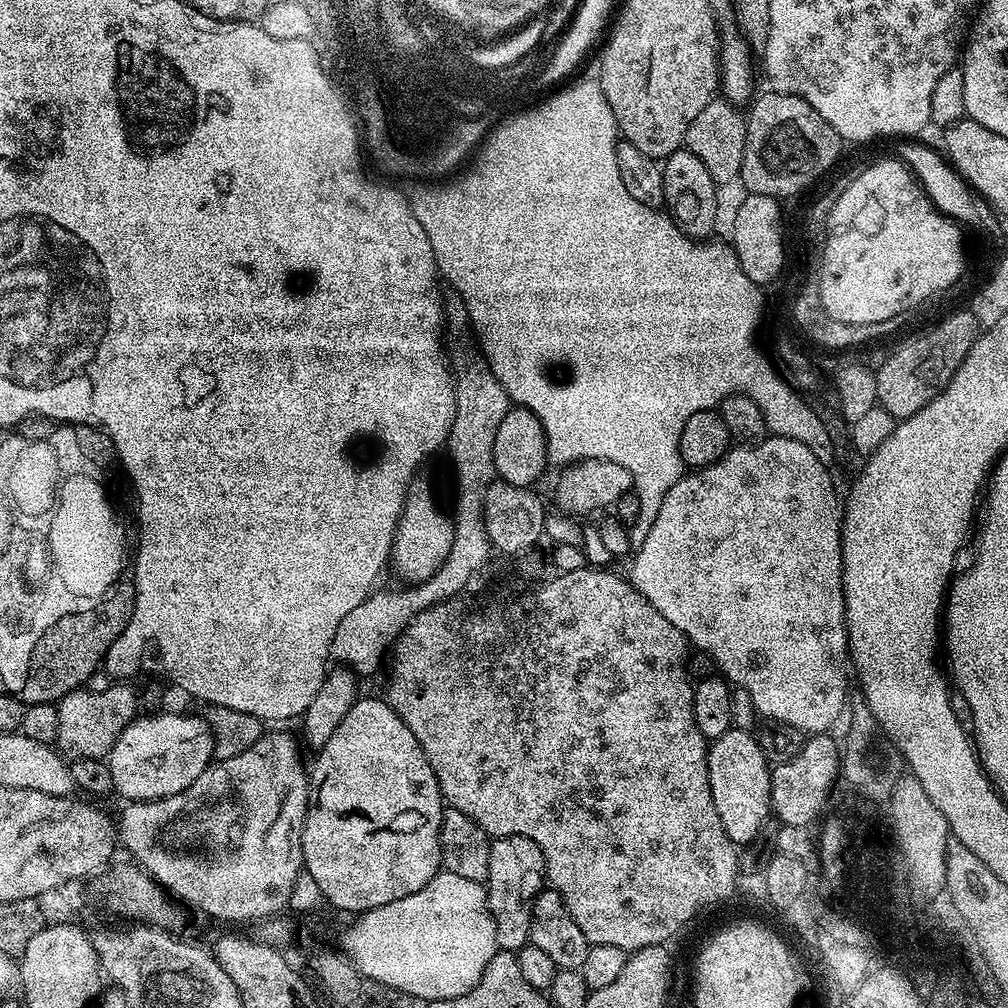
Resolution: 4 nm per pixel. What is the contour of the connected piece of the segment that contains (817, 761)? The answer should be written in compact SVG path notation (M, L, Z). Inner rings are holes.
M818 737L813 741L805 739L804 745L798 750L798 754L794 754L794 758L772 768L772 812L781 825L790 824L805 828L815 821L816 809L825 802L825 793L828 793L828 787L832 784L836 763L832 744Z

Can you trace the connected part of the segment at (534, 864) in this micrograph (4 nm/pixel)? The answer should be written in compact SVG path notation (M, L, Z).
M502 836L493 839L488 846L488 909L492 920L496 923L496 946L502 952L519 953L523 944L529 943L530 922L532 921L532 907L536 895L546 884L544 871L544 852L530 838L525 836Z

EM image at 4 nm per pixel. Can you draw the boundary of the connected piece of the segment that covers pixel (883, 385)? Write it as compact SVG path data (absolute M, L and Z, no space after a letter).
M970 310L952 312L941 324L933 326L921 336L904 340L875 369L876 398L879 407L885 408L897 421L909 420L922 406L926 406L950 382L966 354L974 346L982 326Z

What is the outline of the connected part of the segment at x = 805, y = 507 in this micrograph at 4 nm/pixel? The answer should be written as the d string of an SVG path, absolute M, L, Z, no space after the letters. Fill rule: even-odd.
M771 434L759 440L756 444L740 444L739 446L729 447L728 453L721 460L714 462L705 468L698 468L689 471L680 477L678 482L674 482L674 486L670 486L670 490L662 498L662 507L658 510L658 518L654 518L654 526L650 526L650 534L646 534L646 542L642 542L640 548L635 549L636 557L632 560L632 576L631 583L636 585L638 594L642 594L642 598L646 598L646 602L650 602L650 606L654 606L654 610L658 610L658 614L662 614L662 618L666 618L666 622L670 622L670 626L678 626L678 630L688 641L693 649L696 648L700 652L705 652L714 663L717 664L719 675L727 680L729 685L741 688L748 695L748 700L764 715L768 720L777 720L778 722L786 722L786 726L794 726L798 731L809 734L826 731L833 727L835 720L840 715L843 717L846 712L846 705L849 703L848 696L848 672L850 676L850 653L848 651L848 623L844 617L844 583L842 582L842 542L840 541L840 525L842 523L842 496L836 493L836 484L832 481L832 476L828 473L829 465L825 461L818 458L818 454L814 454L814 450L810 450L810 446L802 446L802 442L794 442L794 438L782 438L781 436L773 436Z

